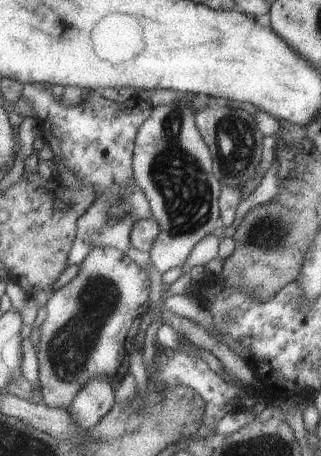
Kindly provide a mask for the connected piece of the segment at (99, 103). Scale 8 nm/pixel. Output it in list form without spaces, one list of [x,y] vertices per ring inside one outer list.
[[[29,83],[23,90],[23,96],[32,100],[37,107],[37,120],[41,121],[41,128],[56,160],[61,160],[77,178],[91,185],[96,198],[112,184],[125,187],[135,185],[132,156],[136,134],[148,116],[151,116],[153,107],[139,96],[117,104],[105,99],[98,90],[90,90],[88,99],[78,107],[67,107],[58,98],[53,98],[54,94],[48,86]]]

